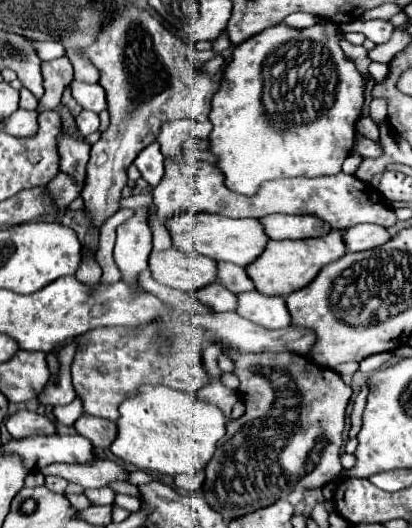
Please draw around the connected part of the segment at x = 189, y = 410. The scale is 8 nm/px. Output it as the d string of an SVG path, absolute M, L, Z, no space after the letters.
M141 387L139 395L121 403L119 413L117 437L111 445L113 455L141 471L169 477L179 473L193 475L205 469L213 459L217 441L225 435L227 425L227 419L215 405L169 387Z

